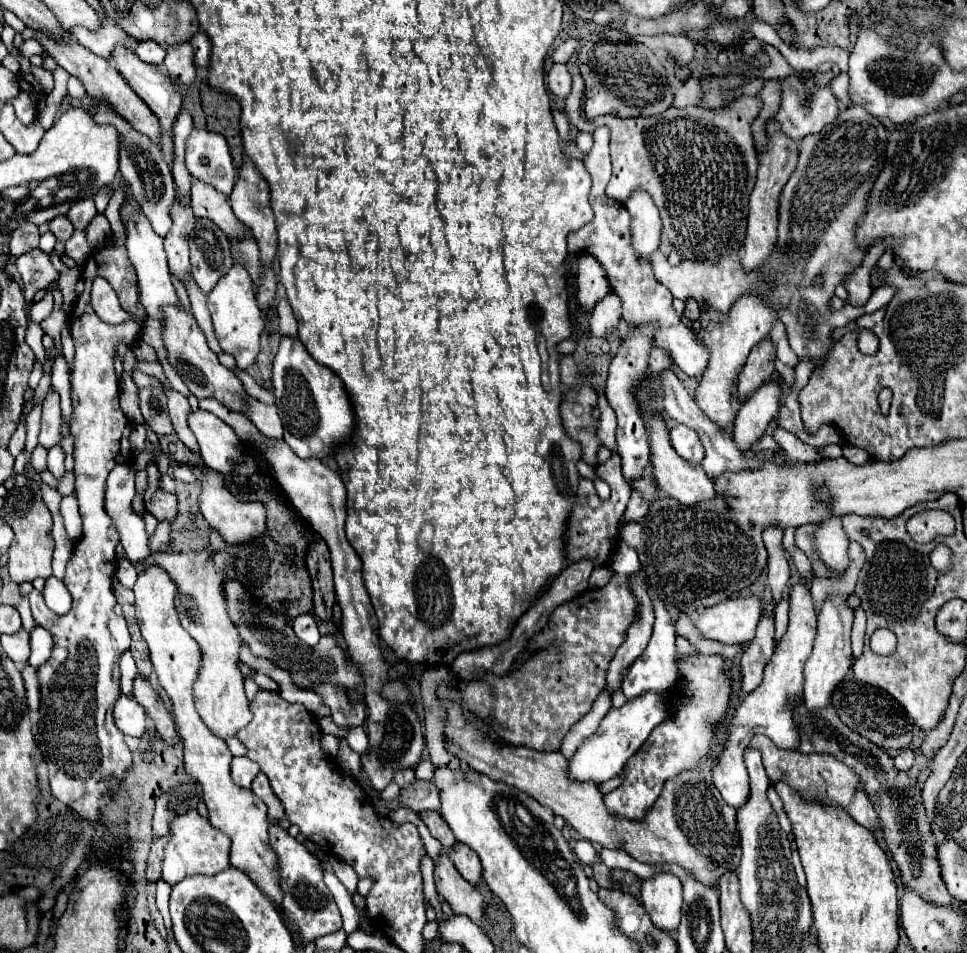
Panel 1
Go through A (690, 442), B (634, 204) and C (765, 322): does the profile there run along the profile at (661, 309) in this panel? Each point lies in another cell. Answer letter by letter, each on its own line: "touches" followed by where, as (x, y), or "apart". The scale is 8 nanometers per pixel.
A: apart
B: touches (631, 234)
C: touches (708, 355)

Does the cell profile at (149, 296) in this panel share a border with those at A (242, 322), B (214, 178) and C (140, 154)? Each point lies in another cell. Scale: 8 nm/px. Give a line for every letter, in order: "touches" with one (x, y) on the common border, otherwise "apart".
A: apart
B: apart
C: touches (151, 225)

